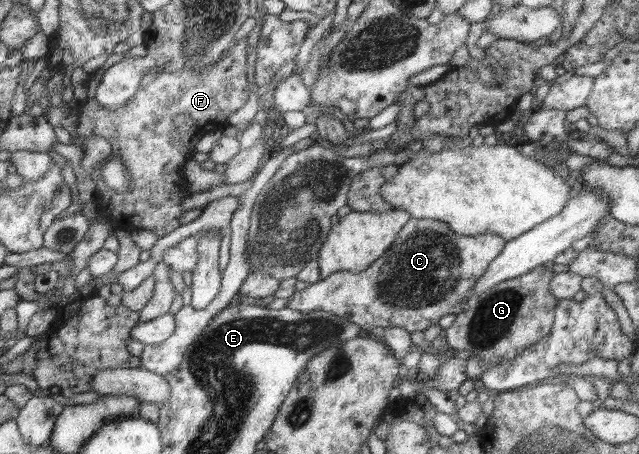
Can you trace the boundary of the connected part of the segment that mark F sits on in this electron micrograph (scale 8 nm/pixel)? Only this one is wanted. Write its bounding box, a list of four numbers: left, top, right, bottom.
[72,38,250,237]

